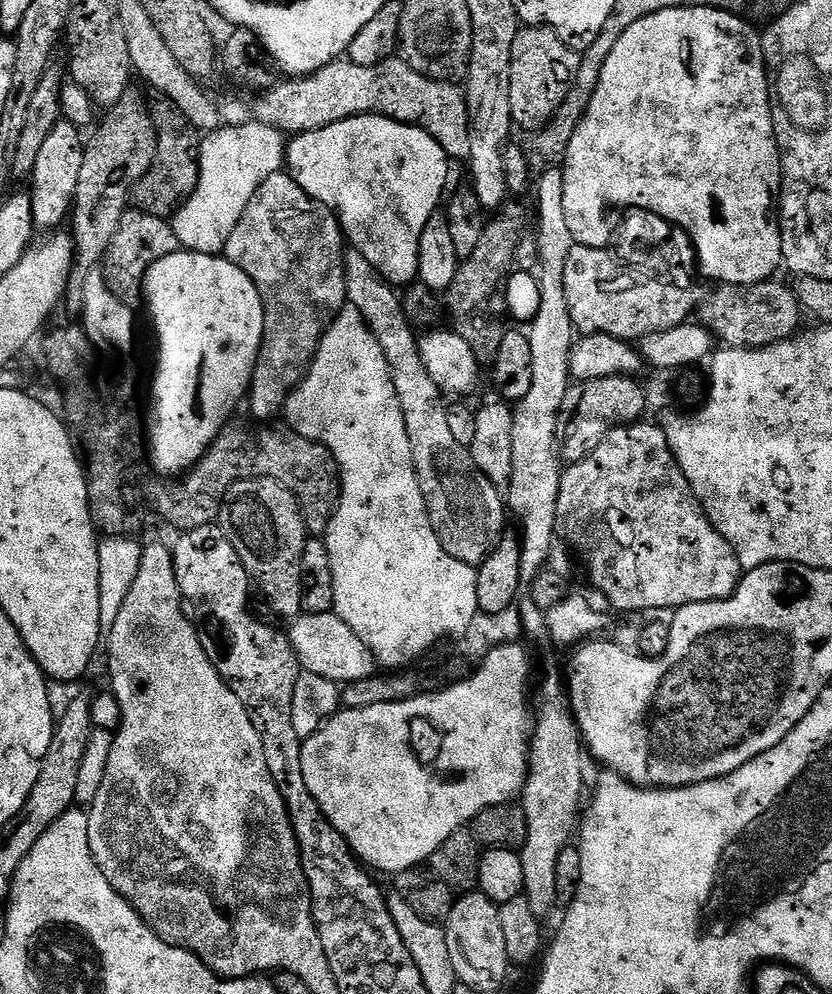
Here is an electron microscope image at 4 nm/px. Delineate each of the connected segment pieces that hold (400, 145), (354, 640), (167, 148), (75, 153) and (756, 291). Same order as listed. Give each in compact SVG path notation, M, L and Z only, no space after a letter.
M385 116L346 118L342 122L334 122L330 126L319 128L313 132L293 135L286 144L287 175L291 176L294 182L298 182L298 186L302 186L302 190L306 190L306 194L311 200L322 202L331 212L336 213L336 217L340 219L340 228L344 231L347 243L364 256L366 262L370 262L370 266L375 268L393 286L407 286L420 275L420 239L426 230L426 226L432 221L432 217L437 215L439 208L436 207L439 206L440 199L444 196L444 187L448 184L448 167L450 167L448 155L444 153L442 146L438 146L438 142L434 142L434 138L430 138L430 134L426 134L421 128L415 128L409 124L399 124L398 121Z
M335 611L322 614L304 612L295 617L291 624L292 629L287 629L286 635L303 671L330 678L330 682L341 686L358 682L377 671L377 662L366 642L362 642L362 638L358 638L358 634L354 634L354 630L350 630L350 626L346 626L346 622L342 622Z
M169 100L151 101L152 121L156 127L158 150L150 170L132 190L131 203L151 216L175 217L186 201L194 194L200 177L200 141L197 129Z
M61 119L60 123L54 126L54 130L50 130L46 142L42 142L42 151L38 154L38 162L34 162L34 170L30 174L32 217L39 231L50 231L49 233L51 233L63 225L60 224L63 220L65 223L71 217L76 202L78 177L82 171L84 145L81 129L73 126L66 119Z
M775 279L764 280L760 284L725 284L717 287L717 292L708 300L708 305L704 308L702 323L713 337L720 336L725 345L729 348L765 348L771 344L777 344L783 340L791 340L797 335L802 317L802 309L795 291L784 284L776 284Z

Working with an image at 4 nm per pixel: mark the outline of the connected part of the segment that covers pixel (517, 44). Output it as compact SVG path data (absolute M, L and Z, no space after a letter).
M543 26L521 27L514 38L514 50L510 62L510 114L513 125L517 129L525 128L528 132L536 132L539 128L547 129L562 102L572 93L579 69L580 56L577 49L564 45L552 29Z

